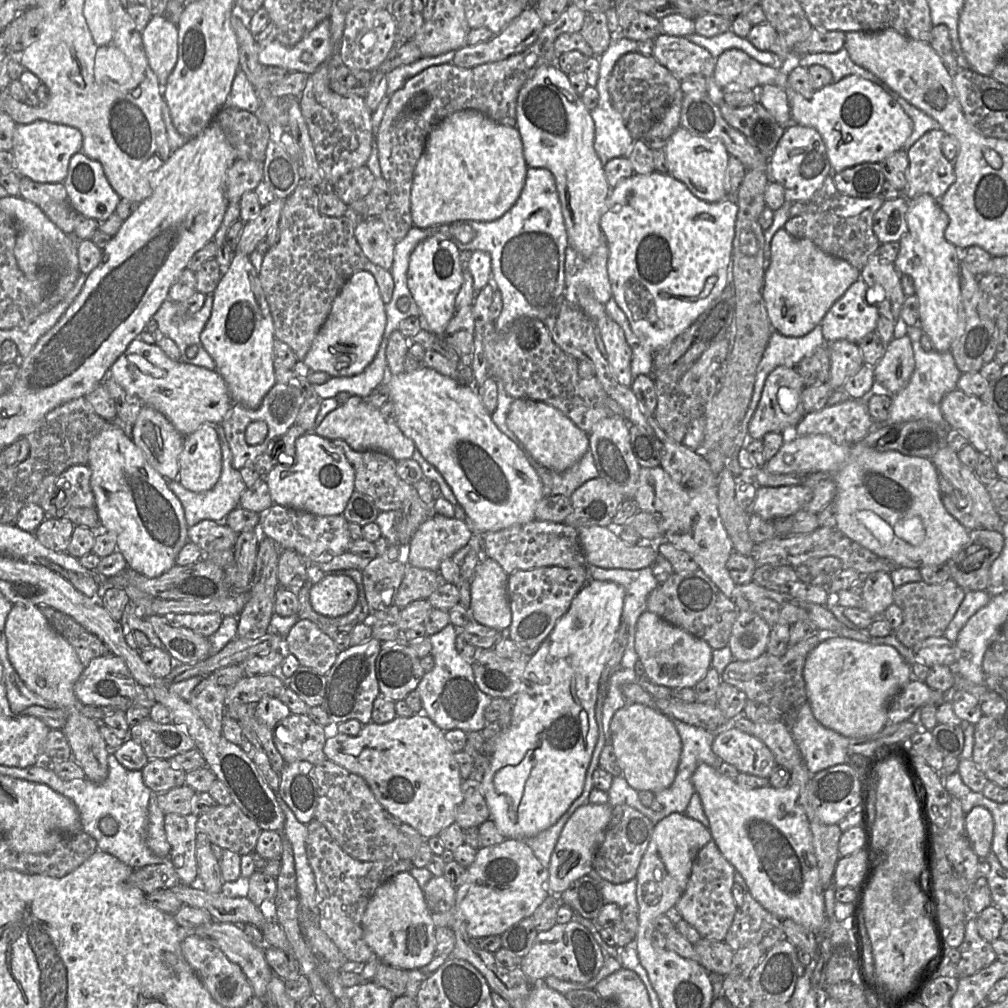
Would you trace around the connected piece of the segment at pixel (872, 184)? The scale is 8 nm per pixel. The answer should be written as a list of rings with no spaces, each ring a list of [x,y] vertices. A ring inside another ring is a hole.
[[[862,163],[832,173],[837,190],[847,196],[869,199],[881,194],[886,178],[878,163]]]

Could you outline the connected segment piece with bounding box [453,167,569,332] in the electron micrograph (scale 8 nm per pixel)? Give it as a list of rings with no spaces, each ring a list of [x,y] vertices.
[[[528,167],[526,177],[525,177],[525,183],[518,200],[502,217],[500,217],[499,219],[495,221],[489,221],[489,222],[475,221],[475,220],[470,220],[465,222],[467,222],[475,231],[474,239],[469,243],[462,243],[458,240],[453,240],[453,241],[456,243],[460,251],[481,250],[481,251],[489,253],[491,256],[491,277],[492,277],[491,281],[496,286],[496,290],[501,292],[502,302],[503,302],[501,314],[495,320],[496,330],[499,332],[503,332],[507,330],[513,322],[515,322],[517,319],[522,317],[536,318],[544,322],[545,319],[551,313],[552,309],[554,308],[557,300],[560,297],[564,296],[566,293],[565,251],[566,251],[566,248],[569,246],[566,226],[565,226],[565,222],[564,222],[564,218],[563,218],[563,214],[561,210],[561,204],[559,200],[559,195],[558,195],[556,182],[555,182],[555,178],[553,174],[545,168]]]

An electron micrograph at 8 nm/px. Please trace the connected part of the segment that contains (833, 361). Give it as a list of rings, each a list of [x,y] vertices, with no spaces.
[[[847,340],[826,342],[830,358],[830,374],[828,383],[834,389],[841,389],[864,364],[857,343]]]

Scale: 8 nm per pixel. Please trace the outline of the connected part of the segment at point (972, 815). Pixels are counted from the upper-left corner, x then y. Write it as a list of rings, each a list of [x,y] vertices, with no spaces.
[[[974,807],[965,815],[965,831],[971,846],[979,858],[985,858],[992,852],[994,832],[993,817],[988,809]]]

